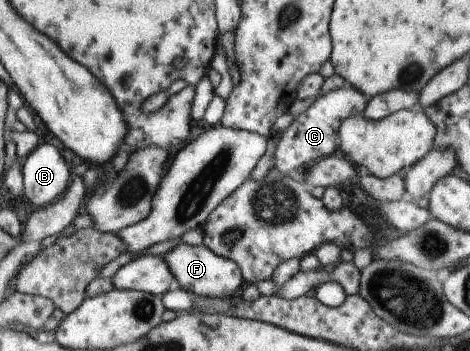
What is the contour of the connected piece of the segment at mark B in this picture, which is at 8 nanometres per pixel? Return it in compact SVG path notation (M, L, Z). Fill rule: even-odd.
M39 142L23 160L20 166L22 180L22 199L30 202L32 207L42 207L58 200L64 194L69 180L69 169L61 154L49 144Z

